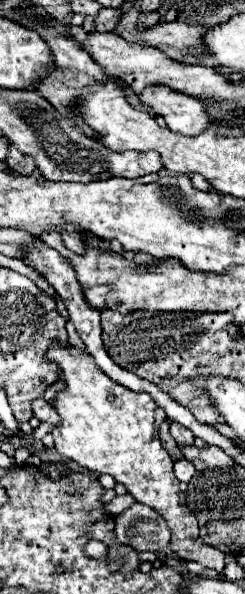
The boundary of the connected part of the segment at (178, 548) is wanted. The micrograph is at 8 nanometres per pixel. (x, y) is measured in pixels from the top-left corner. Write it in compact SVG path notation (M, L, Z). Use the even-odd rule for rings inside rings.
M52 344L48 358L60 366L62 380L66 382L66 390L52 402L62 418L60 426L52 430L56 452L64 456L64 460L72 460L90 472L110 474L118 484L126 486L136 502L154 508L172 532L170 548L178 558L200 562L204 568L222 572L226 554L200 540L198 522L186 514L186 500L178 488L180 482L174 476L172 458L158 440L158 428L166 420L166 412L160 410L152 396L132 392L110 380L90 354L74 346L64 348Z

